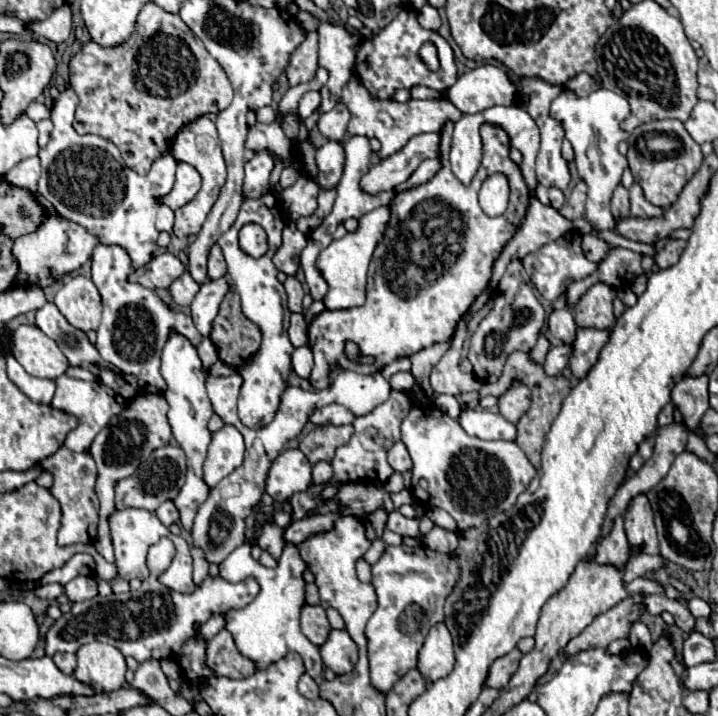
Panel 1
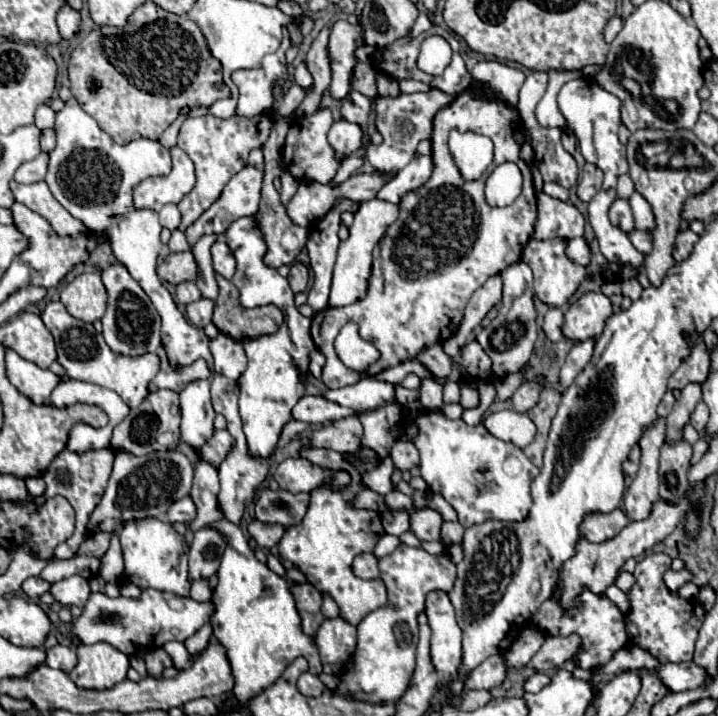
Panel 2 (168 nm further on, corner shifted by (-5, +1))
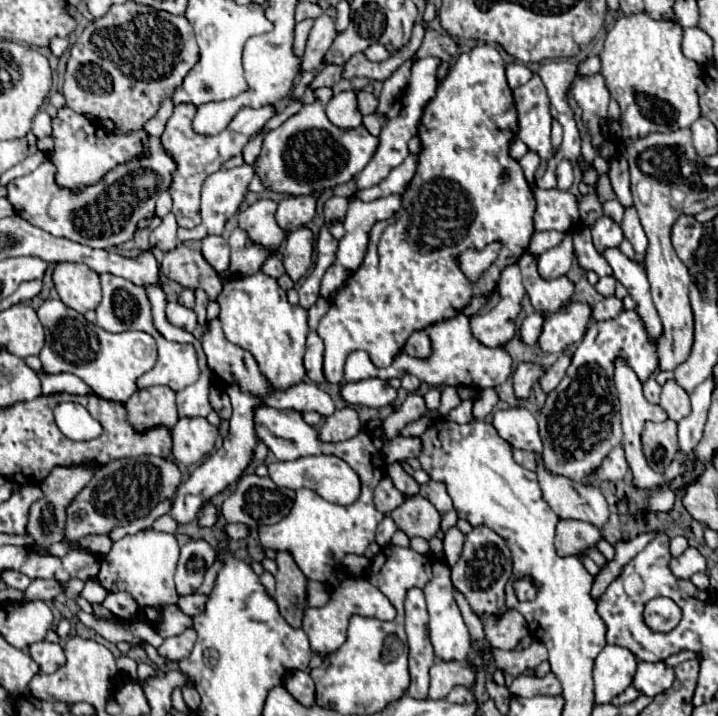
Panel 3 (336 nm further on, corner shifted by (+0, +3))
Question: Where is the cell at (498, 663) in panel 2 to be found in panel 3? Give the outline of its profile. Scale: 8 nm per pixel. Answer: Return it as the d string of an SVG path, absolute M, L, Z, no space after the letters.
M438 661L430 667L428 693L434 699L444 699L456 685L470 687L474 683L474 671L468 661Z

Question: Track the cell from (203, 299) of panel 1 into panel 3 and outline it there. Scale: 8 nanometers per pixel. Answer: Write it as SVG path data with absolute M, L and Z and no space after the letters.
M166 303L166 315L168 315L168 323L172 323L174 327L180 327L188 333L194 333L194 329L198 327L196 323L196 313L192 309L182 307L180 303Z

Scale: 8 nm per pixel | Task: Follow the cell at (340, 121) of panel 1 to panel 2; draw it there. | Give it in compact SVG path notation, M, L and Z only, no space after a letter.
M351 91L341 105L341 119L349 123L363 125L371 113L371 99L361 95L359 91Z

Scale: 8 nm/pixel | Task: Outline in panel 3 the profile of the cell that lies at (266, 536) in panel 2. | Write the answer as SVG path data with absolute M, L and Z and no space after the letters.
M236 523L236 525L224 525L222 527L222 533L224 533L224 537L236 541L236 539L242 539L242 537L248 535L248 527L244 527L240 523Z

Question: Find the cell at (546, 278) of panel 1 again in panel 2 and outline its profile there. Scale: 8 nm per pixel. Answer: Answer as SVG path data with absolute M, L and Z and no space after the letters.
M529 239L521 259L531 267L533 277L535 277L535 293L537 297L551 305L551 307L563 307L567 305L569 297L575 293L575 289L579 287L579 283L587 277L587 269L583 265L577 265L575 261L571 261L565 253L567 249L567 241L565 239L549 239L549 241L537 241L537 239Z

